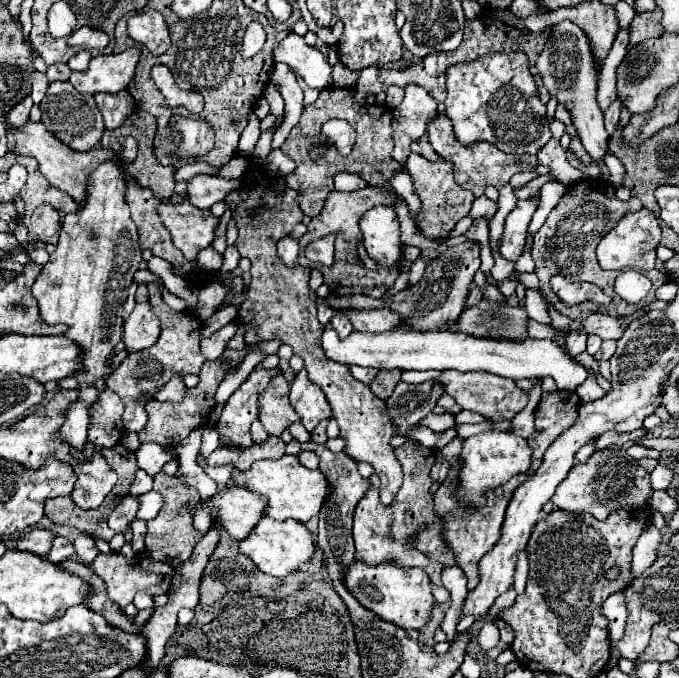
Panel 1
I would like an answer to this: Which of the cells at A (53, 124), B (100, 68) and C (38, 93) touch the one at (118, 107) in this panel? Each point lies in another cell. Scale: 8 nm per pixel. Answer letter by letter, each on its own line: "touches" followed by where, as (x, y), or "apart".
A: touches (99, 111)
B: touches (109, 92)
C: apart

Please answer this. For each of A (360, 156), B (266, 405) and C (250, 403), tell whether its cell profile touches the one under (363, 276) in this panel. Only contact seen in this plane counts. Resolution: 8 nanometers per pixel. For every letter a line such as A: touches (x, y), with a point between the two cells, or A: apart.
A: touches (324, 204)
B: apart
C: apart

